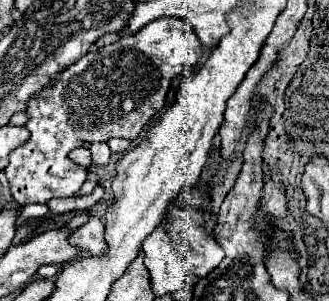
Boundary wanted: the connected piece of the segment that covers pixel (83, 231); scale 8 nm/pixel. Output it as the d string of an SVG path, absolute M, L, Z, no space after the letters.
M90 216L86 224L82 224L70 234L68 242L74 246L88 246L90 254L104 254L106 242L102 234L104 234L104 224L96 216Z

